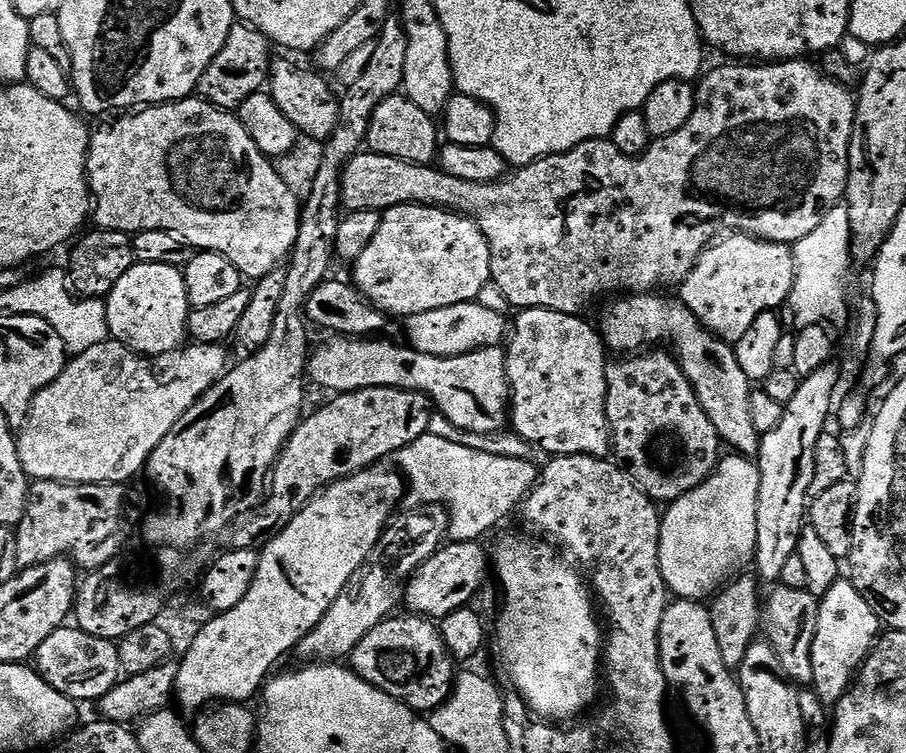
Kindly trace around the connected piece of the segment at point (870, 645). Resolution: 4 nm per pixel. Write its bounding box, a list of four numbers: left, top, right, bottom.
[811,578,882,706]

